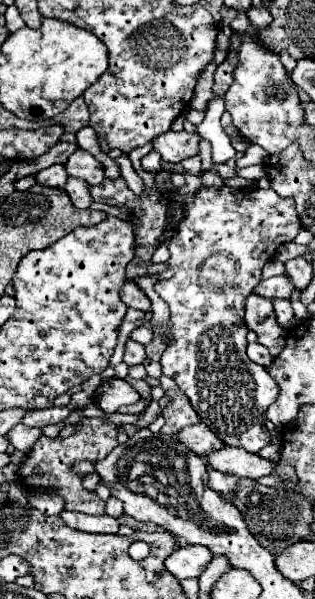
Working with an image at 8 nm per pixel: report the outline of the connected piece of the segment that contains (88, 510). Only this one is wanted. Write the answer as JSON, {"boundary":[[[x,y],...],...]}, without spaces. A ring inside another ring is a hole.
{"boundary":[[[84,418],[80,422],[80,430],[74,436],[68,438],[48,438],[40,436],[32,450],[26,454],[24,462],[18,466],[18,482],[22,484],[24,490],[34,490],[42,494],[58,494],[64,498],[64,510],[74,510],[74,512],[84,512],[84,514],[94,514],[100,516],[104,514],[106,502],[98,498],[96,492],[90,492],[84,488],[82,480],[84,476],[76,472],[74,464],[80,460],[102,460],[116,448],[116,426],[100,420],[100,418]]]}

